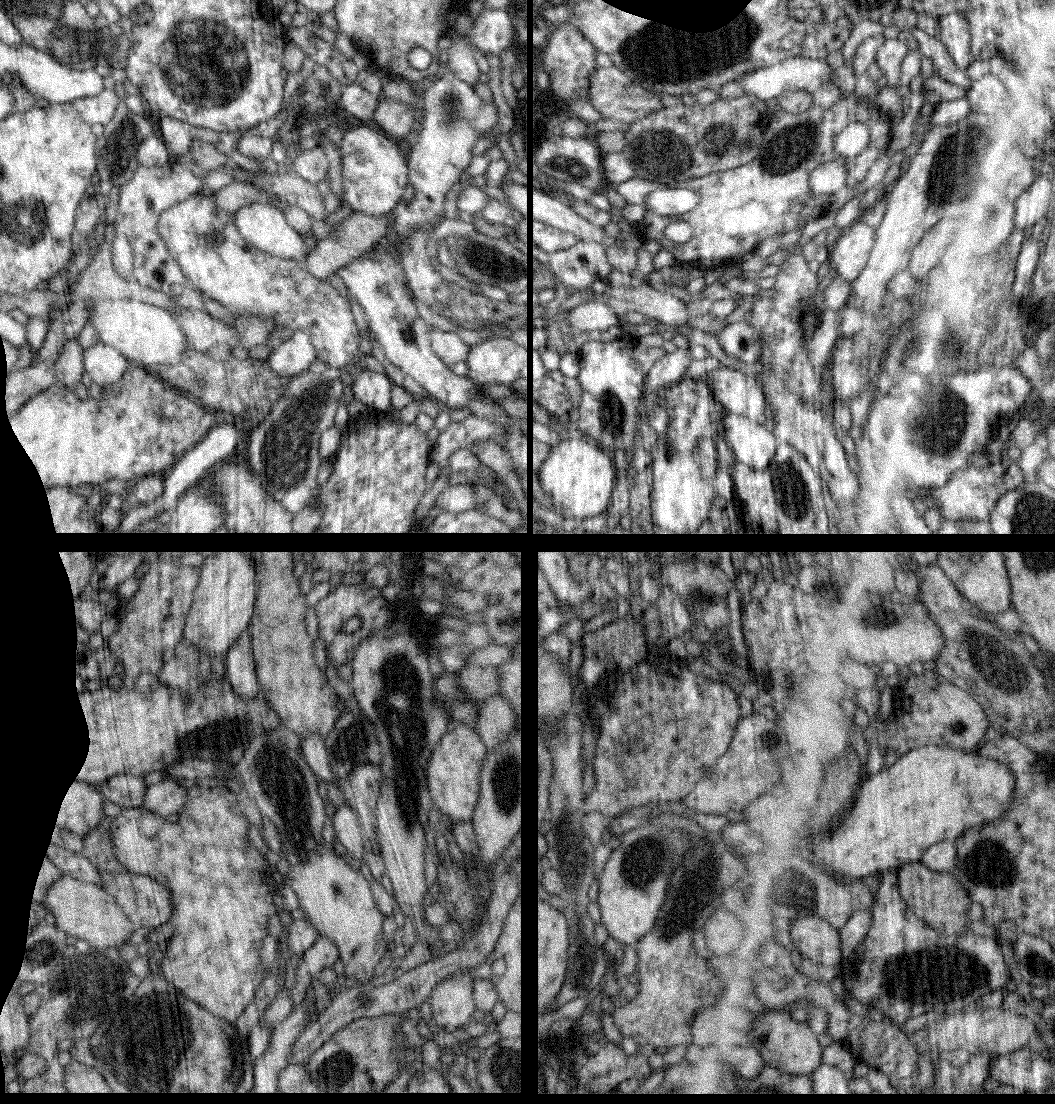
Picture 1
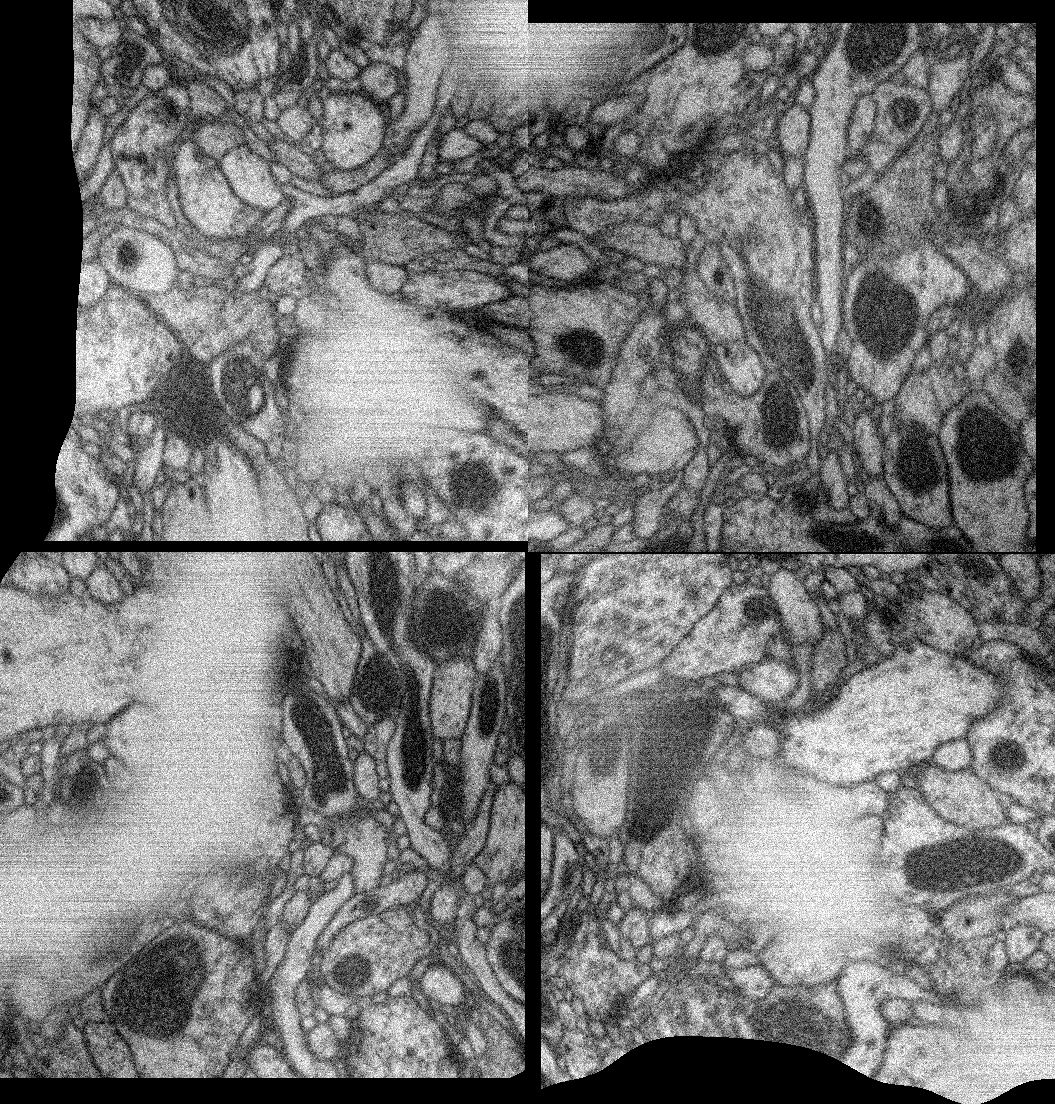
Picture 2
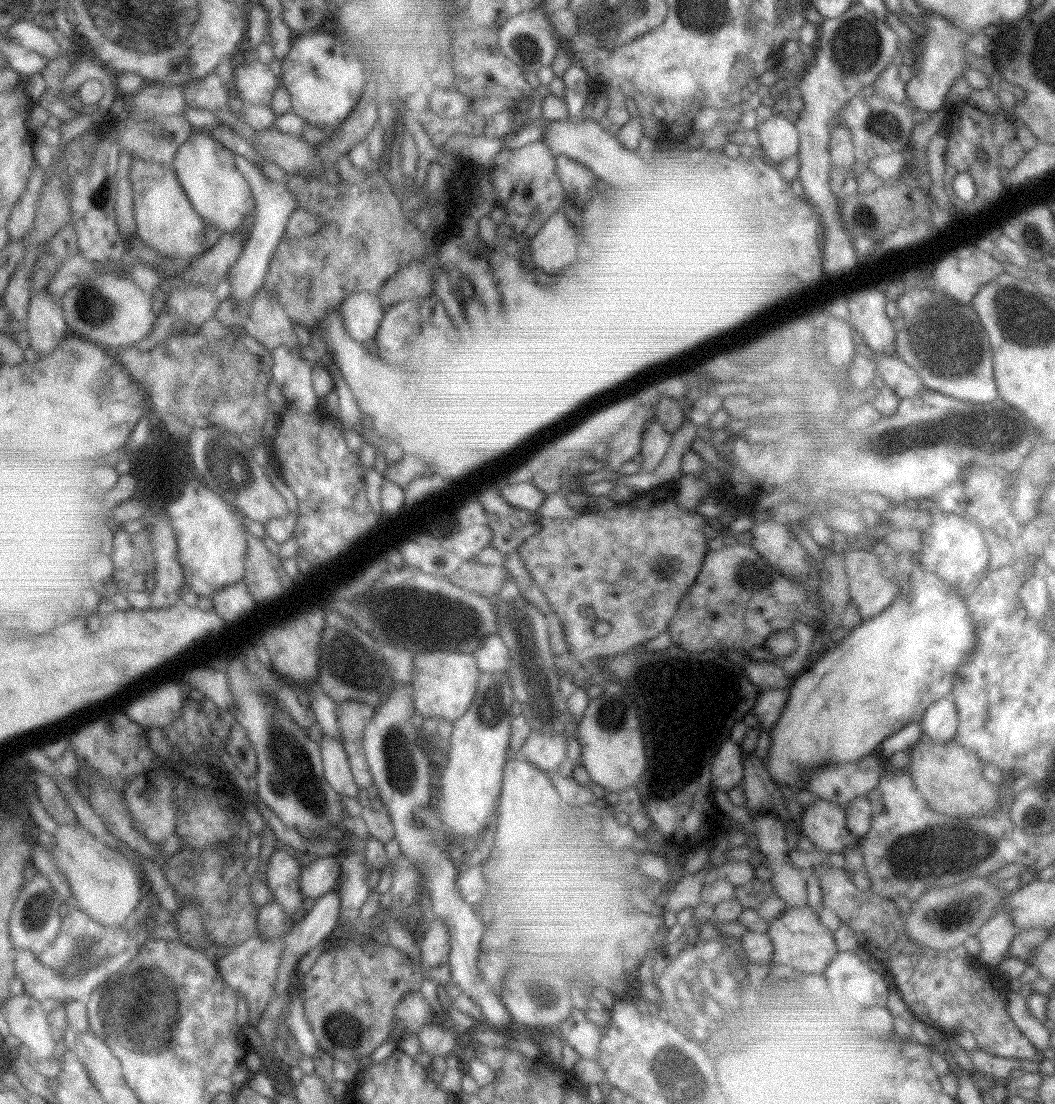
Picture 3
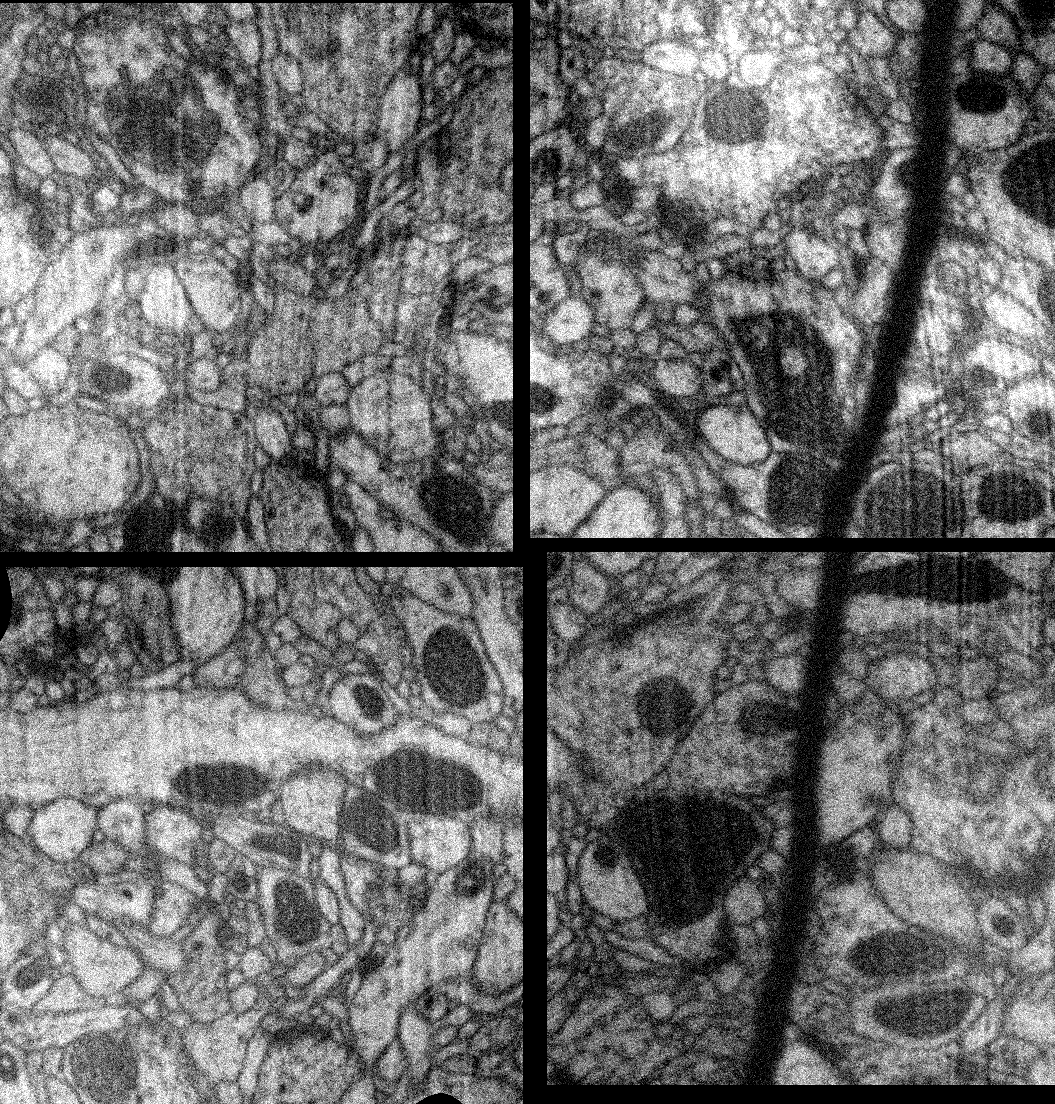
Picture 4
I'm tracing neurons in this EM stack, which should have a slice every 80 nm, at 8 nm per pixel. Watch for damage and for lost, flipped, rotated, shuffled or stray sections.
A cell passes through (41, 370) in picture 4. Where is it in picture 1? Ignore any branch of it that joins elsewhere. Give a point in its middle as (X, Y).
(104, 364)

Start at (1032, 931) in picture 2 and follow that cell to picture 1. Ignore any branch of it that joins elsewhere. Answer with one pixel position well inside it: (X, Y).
(968, 1085)

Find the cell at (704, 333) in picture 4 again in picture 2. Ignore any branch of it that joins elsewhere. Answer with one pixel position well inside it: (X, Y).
(637, 240)

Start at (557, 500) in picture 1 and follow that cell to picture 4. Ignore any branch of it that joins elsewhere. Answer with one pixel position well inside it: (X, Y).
(550, 501)

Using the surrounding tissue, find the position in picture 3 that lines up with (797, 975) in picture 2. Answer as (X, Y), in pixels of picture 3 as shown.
(791, 953)

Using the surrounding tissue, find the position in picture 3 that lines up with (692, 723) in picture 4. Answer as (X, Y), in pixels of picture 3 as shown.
(694, 581)

